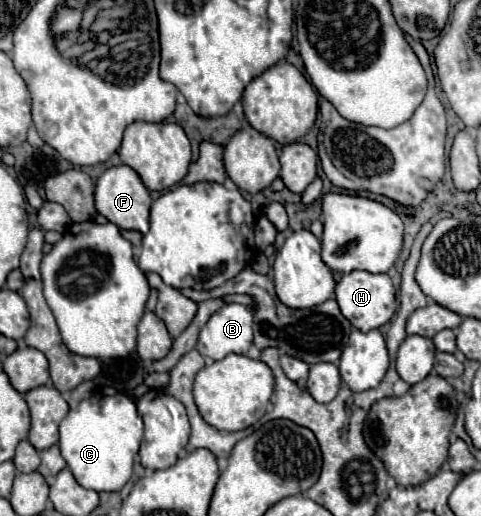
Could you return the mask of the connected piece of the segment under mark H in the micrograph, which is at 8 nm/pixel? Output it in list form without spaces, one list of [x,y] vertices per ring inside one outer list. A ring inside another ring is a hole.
[[[353,270],[349,274],[343,274],[343,278],[337,282],[335,298],[339,302],[341,314],[361,332],[381,328],[385,322],[391,320],[391,316],[397,310],[395,288],[387,274],[371,274],[365,270]]]

